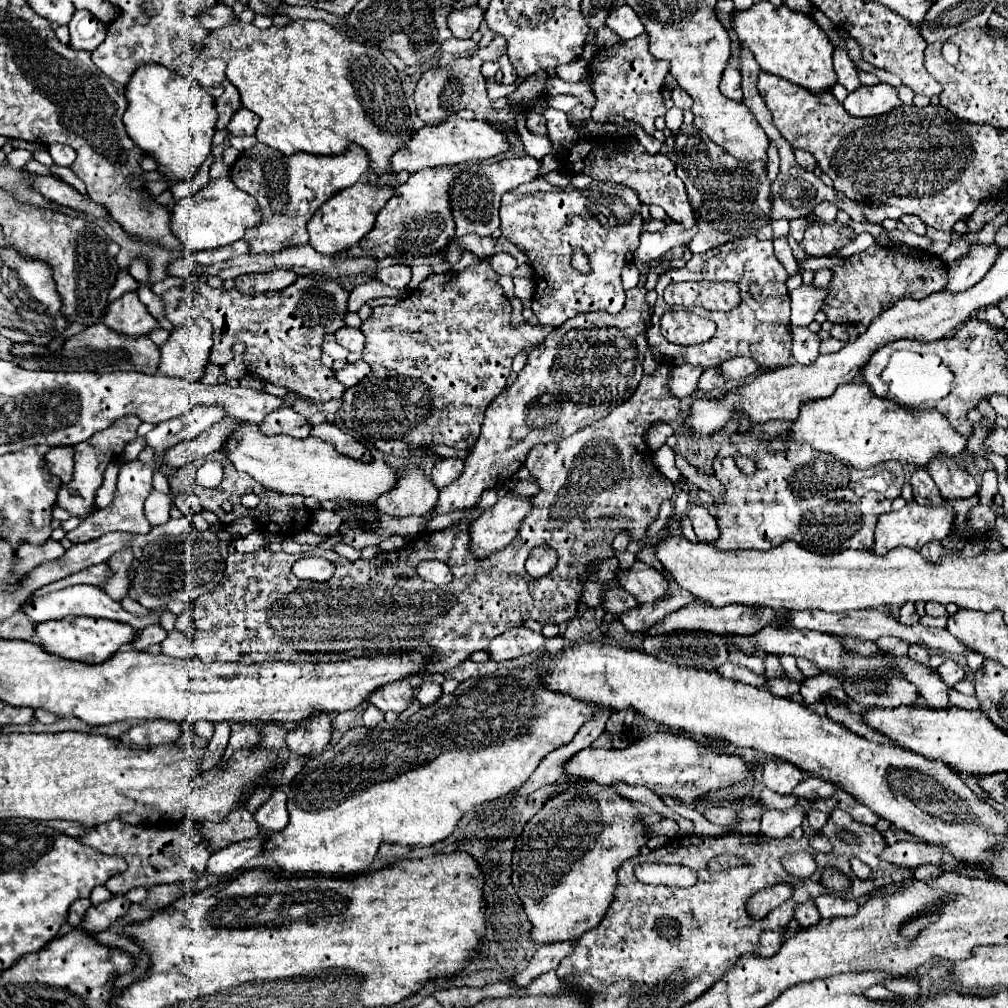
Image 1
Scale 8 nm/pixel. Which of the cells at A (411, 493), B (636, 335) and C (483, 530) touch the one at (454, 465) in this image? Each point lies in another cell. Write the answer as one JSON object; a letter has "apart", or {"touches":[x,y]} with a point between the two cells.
{"A":{"touches":[433,482]},"B":{"touches":[456,479]},"C":"apart"}

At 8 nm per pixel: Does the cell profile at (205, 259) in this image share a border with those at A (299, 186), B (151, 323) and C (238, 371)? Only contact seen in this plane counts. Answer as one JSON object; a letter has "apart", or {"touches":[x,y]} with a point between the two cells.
{"A":{"touches":[248,244]},"B":"apart","C":"apart"}

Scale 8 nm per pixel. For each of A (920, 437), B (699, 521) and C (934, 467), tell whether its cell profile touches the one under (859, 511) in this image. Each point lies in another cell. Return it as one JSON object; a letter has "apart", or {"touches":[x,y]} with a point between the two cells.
{"A":{"touches":[834,455]},"B":{"touches":[717,524]},"C":"apart"}

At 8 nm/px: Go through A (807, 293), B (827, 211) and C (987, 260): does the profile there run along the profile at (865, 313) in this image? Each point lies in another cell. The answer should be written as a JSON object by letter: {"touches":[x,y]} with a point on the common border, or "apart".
{"A":{"touches":[824,299]},"B":"apart","C":{"touches":[947,277]}}

